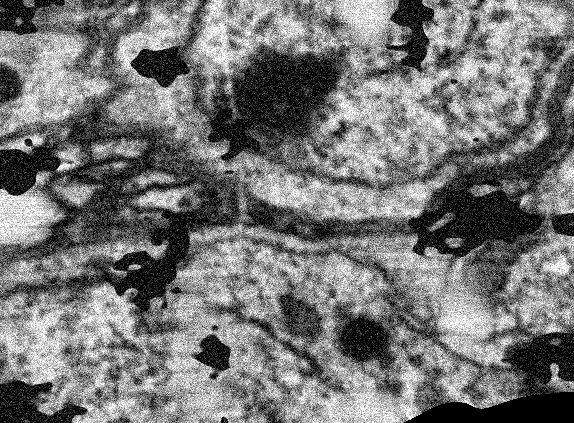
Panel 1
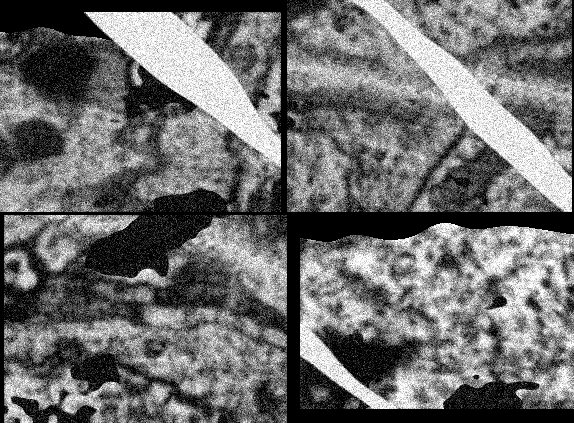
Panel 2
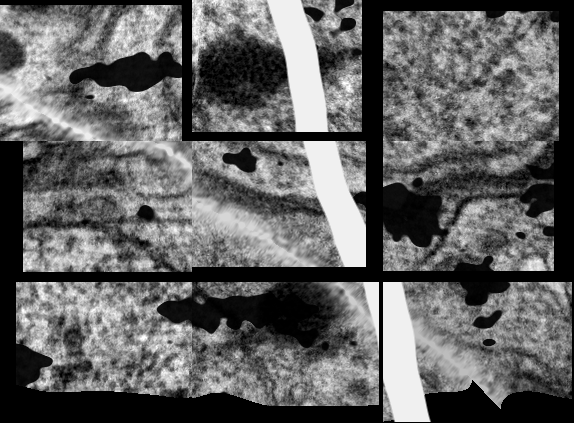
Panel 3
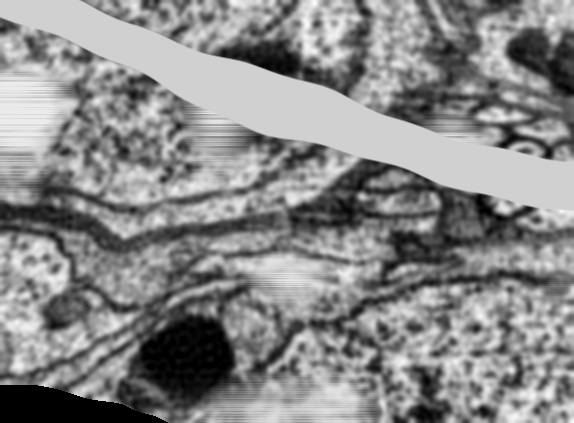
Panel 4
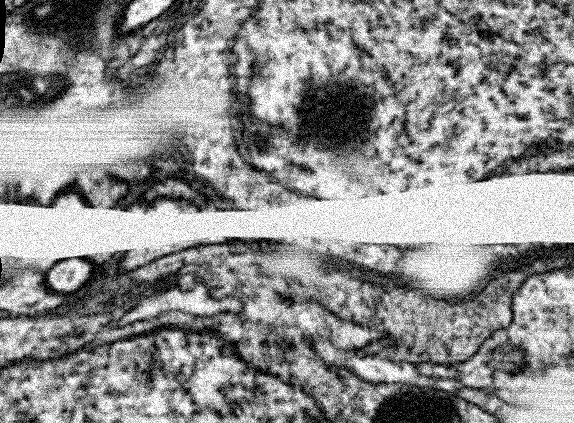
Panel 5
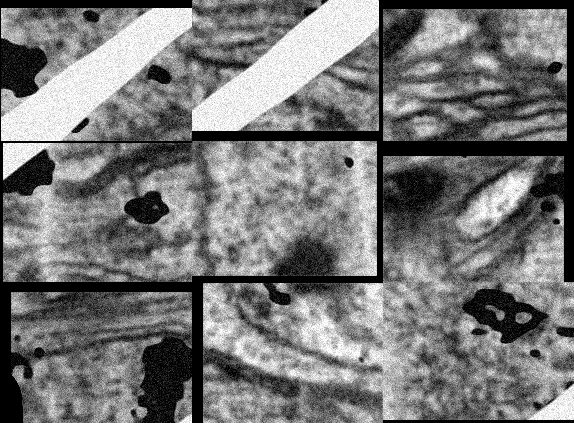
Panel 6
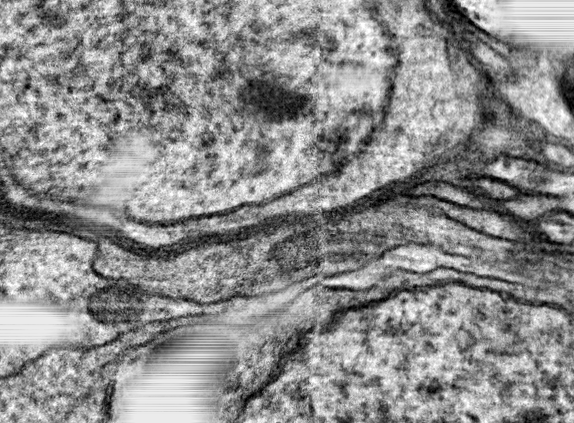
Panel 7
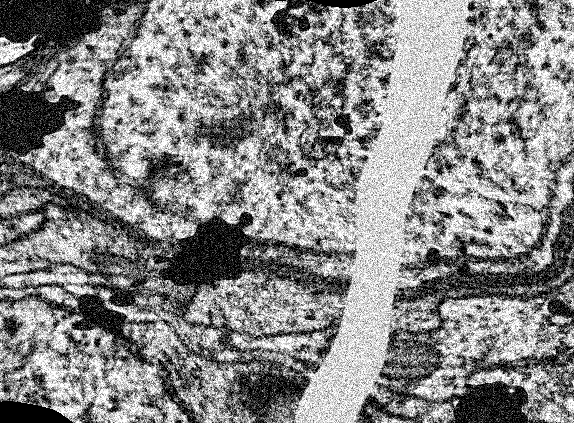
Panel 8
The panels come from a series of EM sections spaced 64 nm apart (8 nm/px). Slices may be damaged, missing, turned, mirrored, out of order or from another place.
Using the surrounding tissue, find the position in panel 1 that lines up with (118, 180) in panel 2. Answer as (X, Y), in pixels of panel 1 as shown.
(81, 112)

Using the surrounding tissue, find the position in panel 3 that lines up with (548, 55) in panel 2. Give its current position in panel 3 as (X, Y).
(489, 164)

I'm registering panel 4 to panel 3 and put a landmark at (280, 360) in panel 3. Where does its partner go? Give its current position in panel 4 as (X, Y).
(200, 414)

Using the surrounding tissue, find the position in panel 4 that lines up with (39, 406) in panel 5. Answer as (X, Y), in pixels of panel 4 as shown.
(553, 333)

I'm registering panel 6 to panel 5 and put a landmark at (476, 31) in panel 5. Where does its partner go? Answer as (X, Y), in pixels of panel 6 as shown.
(452, 352)

